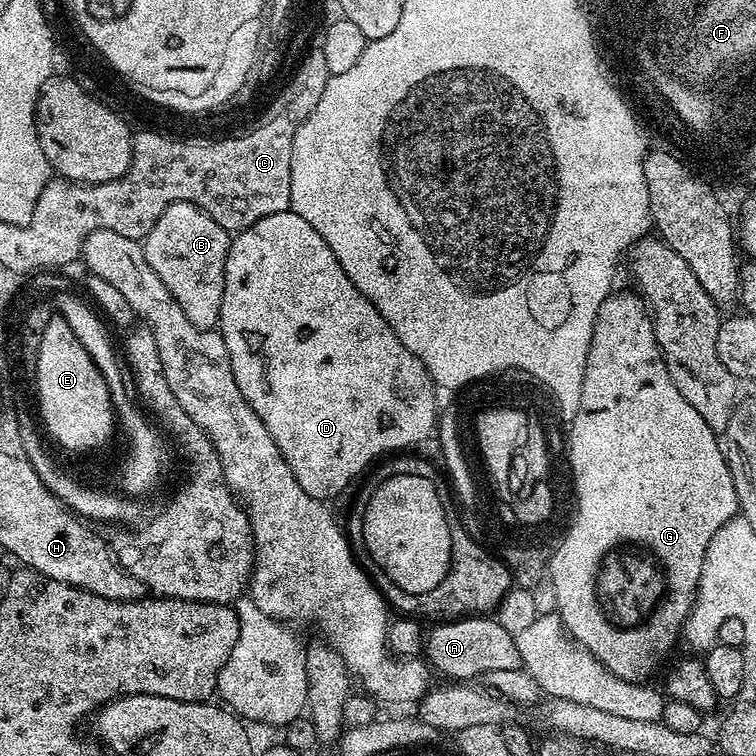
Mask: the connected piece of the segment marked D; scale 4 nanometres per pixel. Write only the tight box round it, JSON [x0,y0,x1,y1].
[218,210,437,502]

